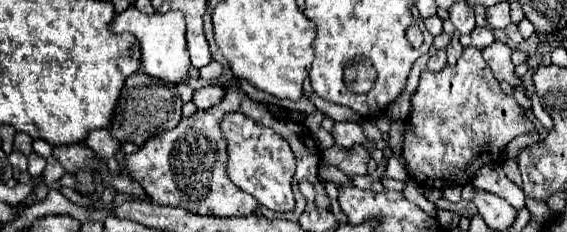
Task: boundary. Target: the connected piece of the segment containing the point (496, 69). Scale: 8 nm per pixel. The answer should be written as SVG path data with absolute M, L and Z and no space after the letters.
M494 42L494 44L490 44L488 48L482 50L482 56L484 56L484 60L488 62L488 66L492 68L494 76L496 76L500 82L504 80L504 82L508 82L512 88L524 92L522 80L520 80L520 78L516 76L516 72L514 72L512 50L510 50L506 44Z

